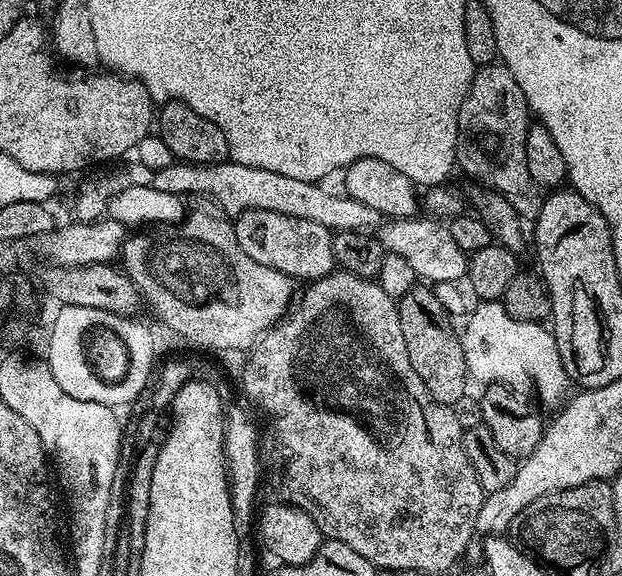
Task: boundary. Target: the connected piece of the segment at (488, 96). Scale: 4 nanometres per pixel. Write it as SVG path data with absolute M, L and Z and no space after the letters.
M504 64L480 67L474 73L471 88L459 108L456 165L463 173L481 182L482 187L502 194L525 220L537 219L545 203L542 187L534 186L531 172L527 172L527 132L530 125L531 111L523 88L519 88L519 80L515 80L513 73Z

